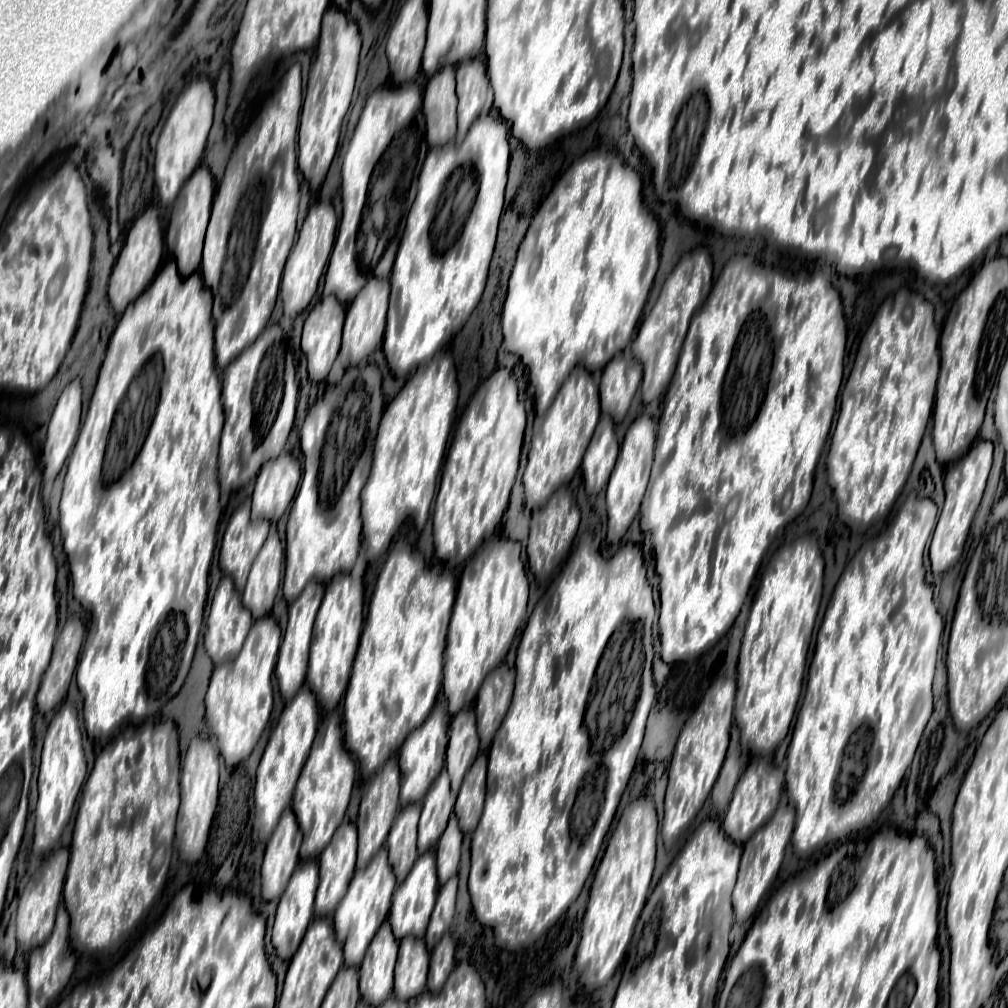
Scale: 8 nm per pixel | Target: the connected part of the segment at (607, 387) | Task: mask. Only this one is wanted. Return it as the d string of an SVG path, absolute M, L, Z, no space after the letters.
M617 354L617 358L613 358L613 362L607 362L601 372L601 412L609 414L615 422L621 422L631 406L639 384L641 370L633 366L633 358L623 358L623 354Z

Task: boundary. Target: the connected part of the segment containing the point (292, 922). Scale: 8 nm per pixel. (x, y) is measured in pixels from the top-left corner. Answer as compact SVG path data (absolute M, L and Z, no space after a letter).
M313 858L313 862L299 862L297 870L293 870L289 884L279 898L275 924L273 924L273 936L271 936L279 958L289 960L295 954L295 950L297 950L297 946L299 946L305 930L307 930L307 924L313 918L313 898L315 898L315 890L317 890L317 882L319 882L317 876L319 876L317 858Z

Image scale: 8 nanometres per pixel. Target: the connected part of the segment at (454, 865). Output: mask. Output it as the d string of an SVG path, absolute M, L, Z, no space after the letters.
M453 814L453 818L449 818L449 826L445 828L445 834L441 834L441 842L437 842L437 850L435 850L439 884L443 884L445 880L449 880L451 876L457 874L459 856L461 856L461 840L463 840L463 834L459 830L457 816Z

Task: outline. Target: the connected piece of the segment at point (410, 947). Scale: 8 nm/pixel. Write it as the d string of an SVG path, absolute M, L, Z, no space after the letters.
M405 938L405 942L399 942L399 956L395 966L395 996L401 1000L417 998L425 990L427 968L429 968L429 950L423 940L417 942L417 938Z

